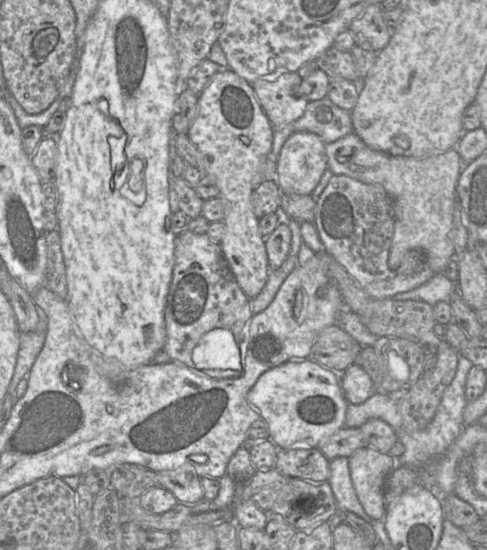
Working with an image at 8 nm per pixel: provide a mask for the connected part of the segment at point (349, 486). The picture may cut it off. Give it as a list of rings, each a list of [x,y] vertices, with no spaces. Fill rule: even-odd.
[[[336,457],[330,460],[329,484],[334,494],[338,512],[350,511],[366,522],[372,518],[364,511],[356,495],[349,470],[348,457]]]

